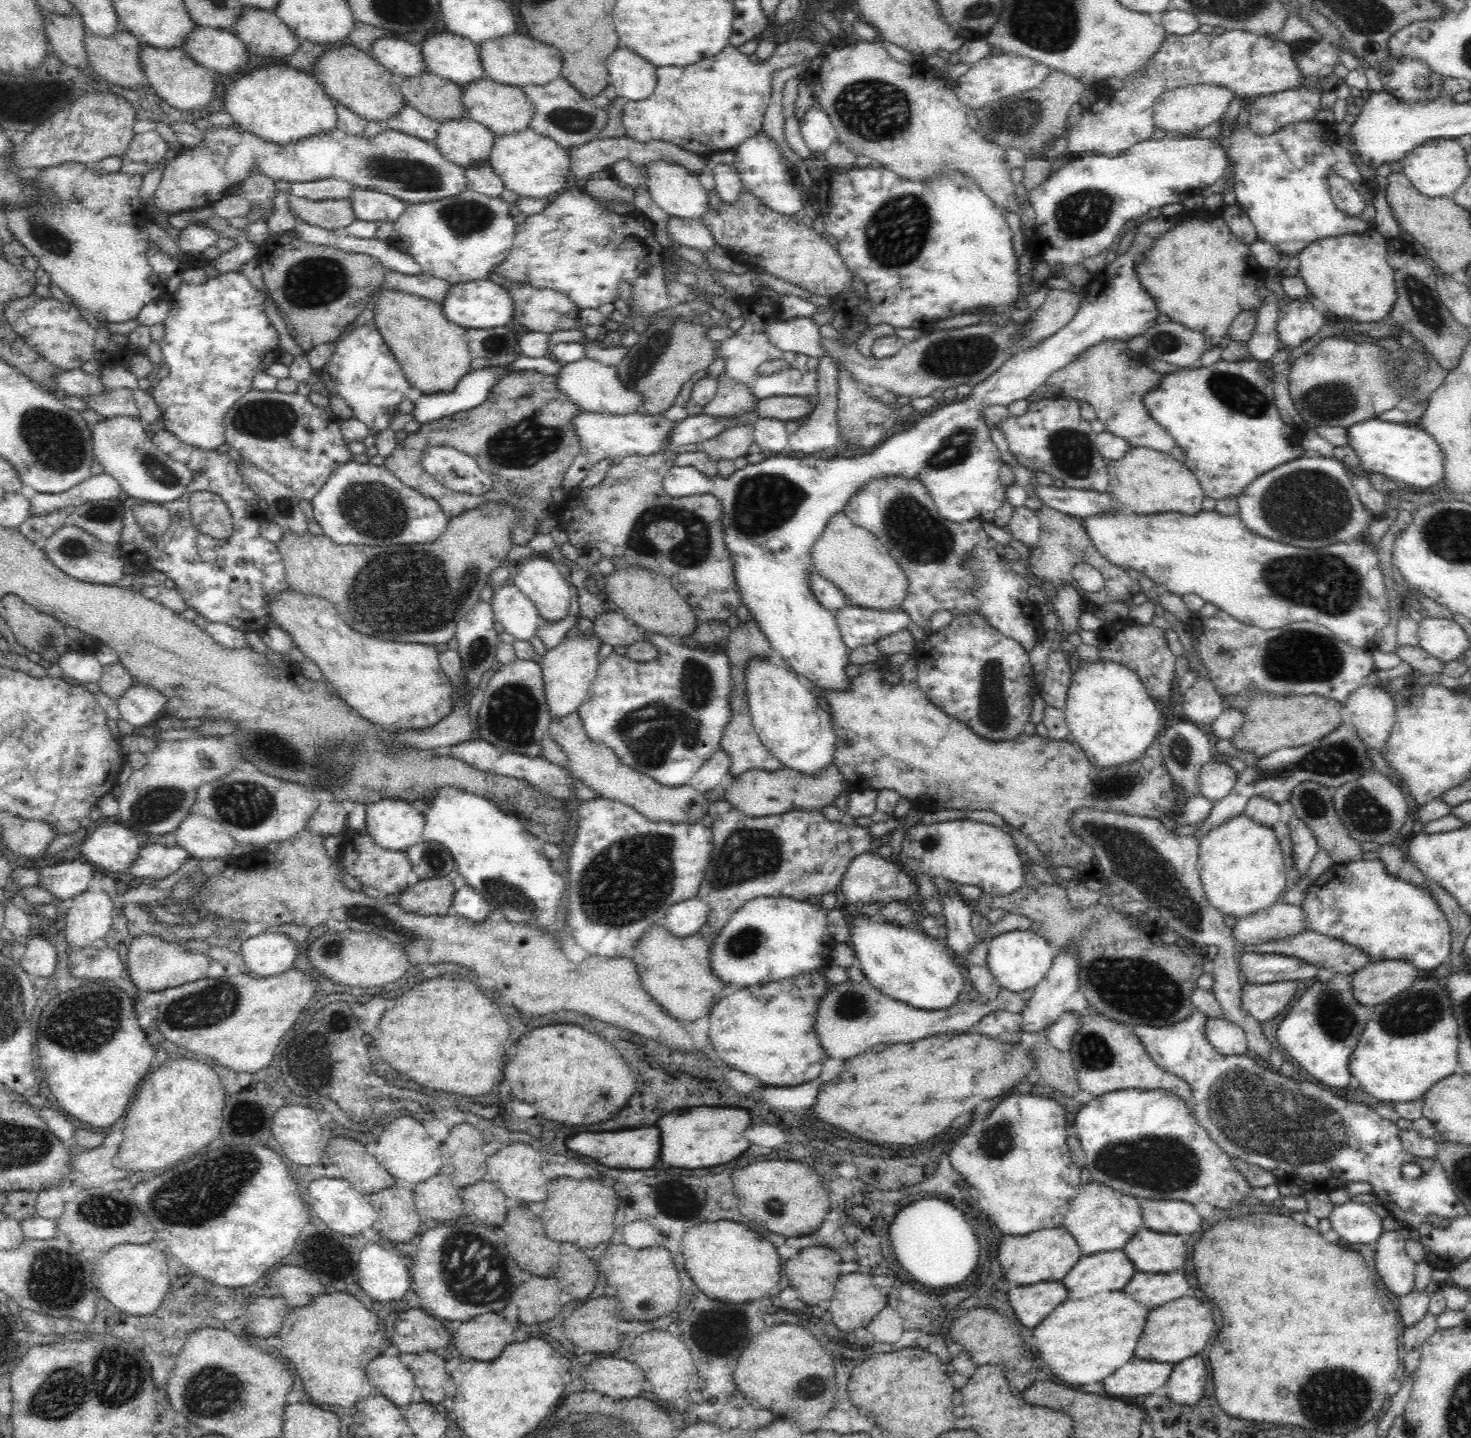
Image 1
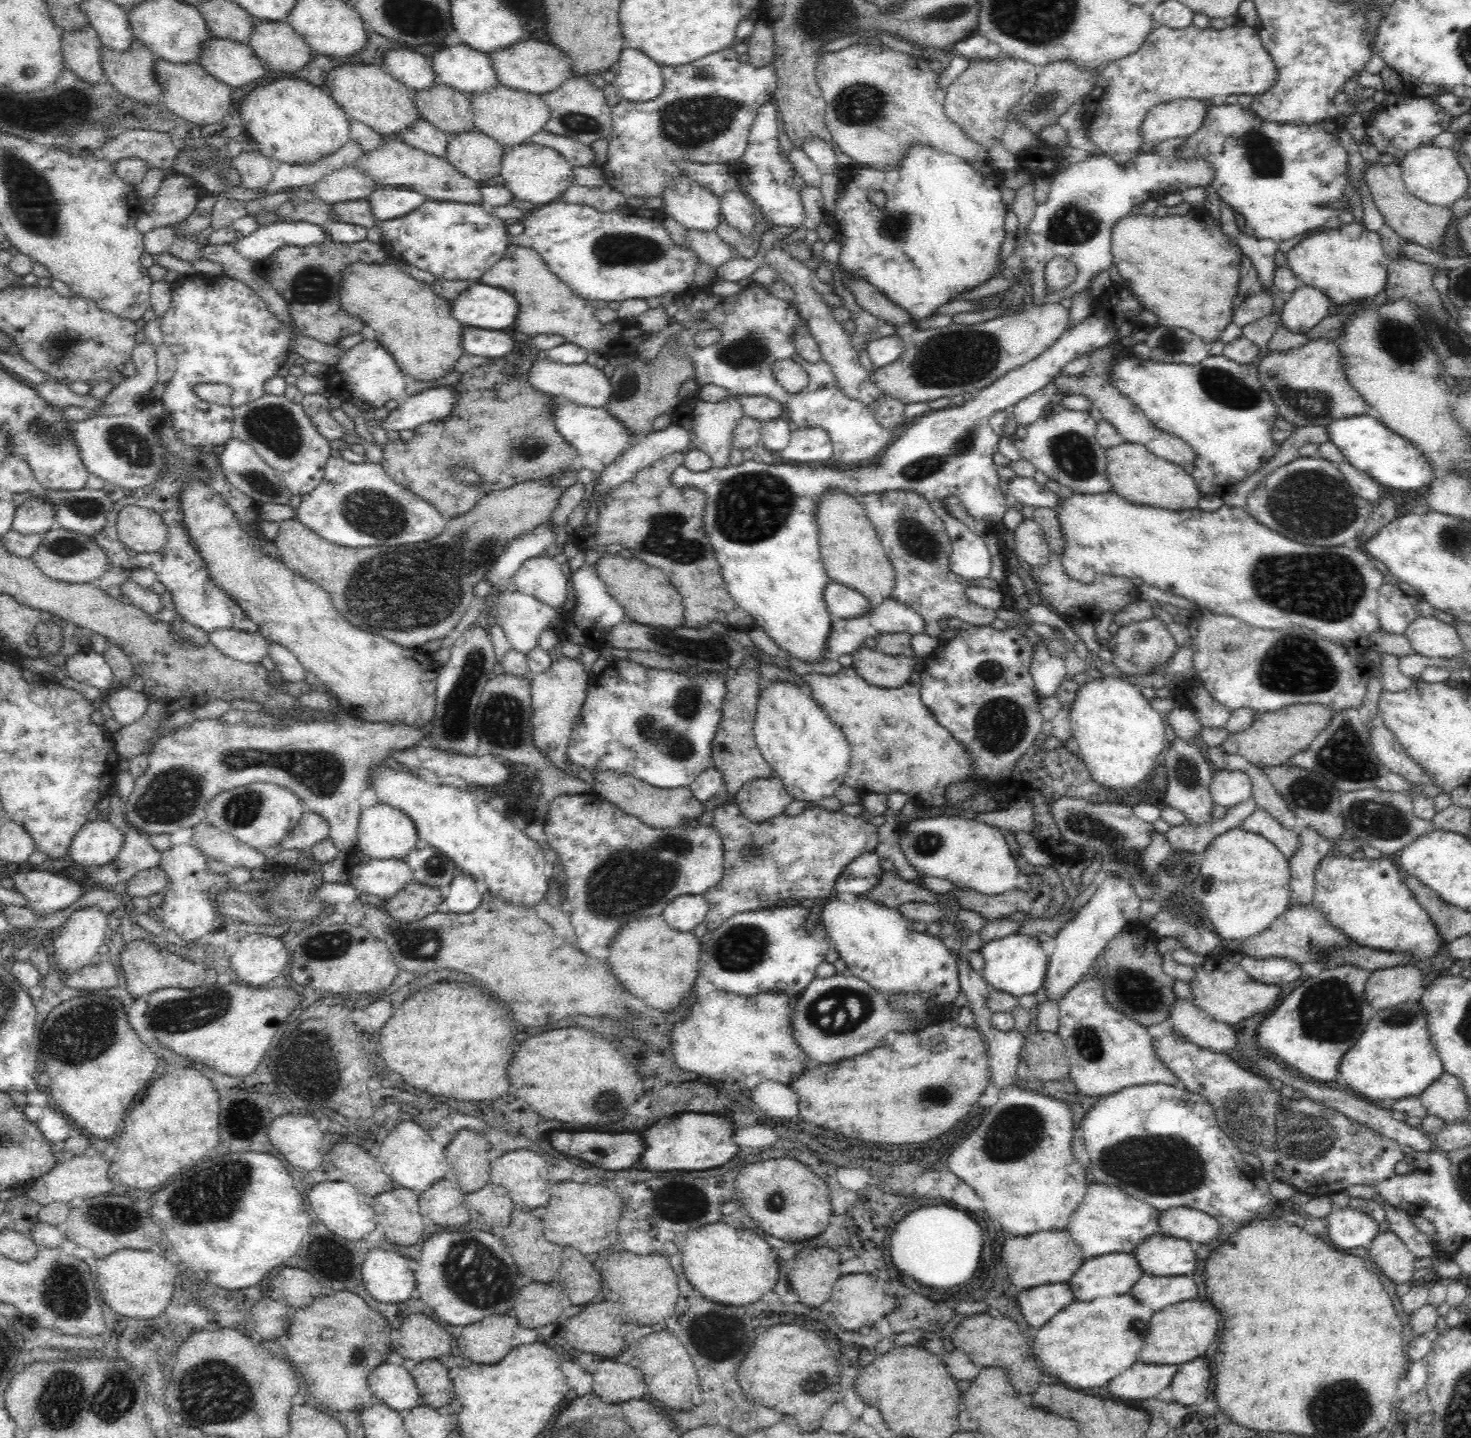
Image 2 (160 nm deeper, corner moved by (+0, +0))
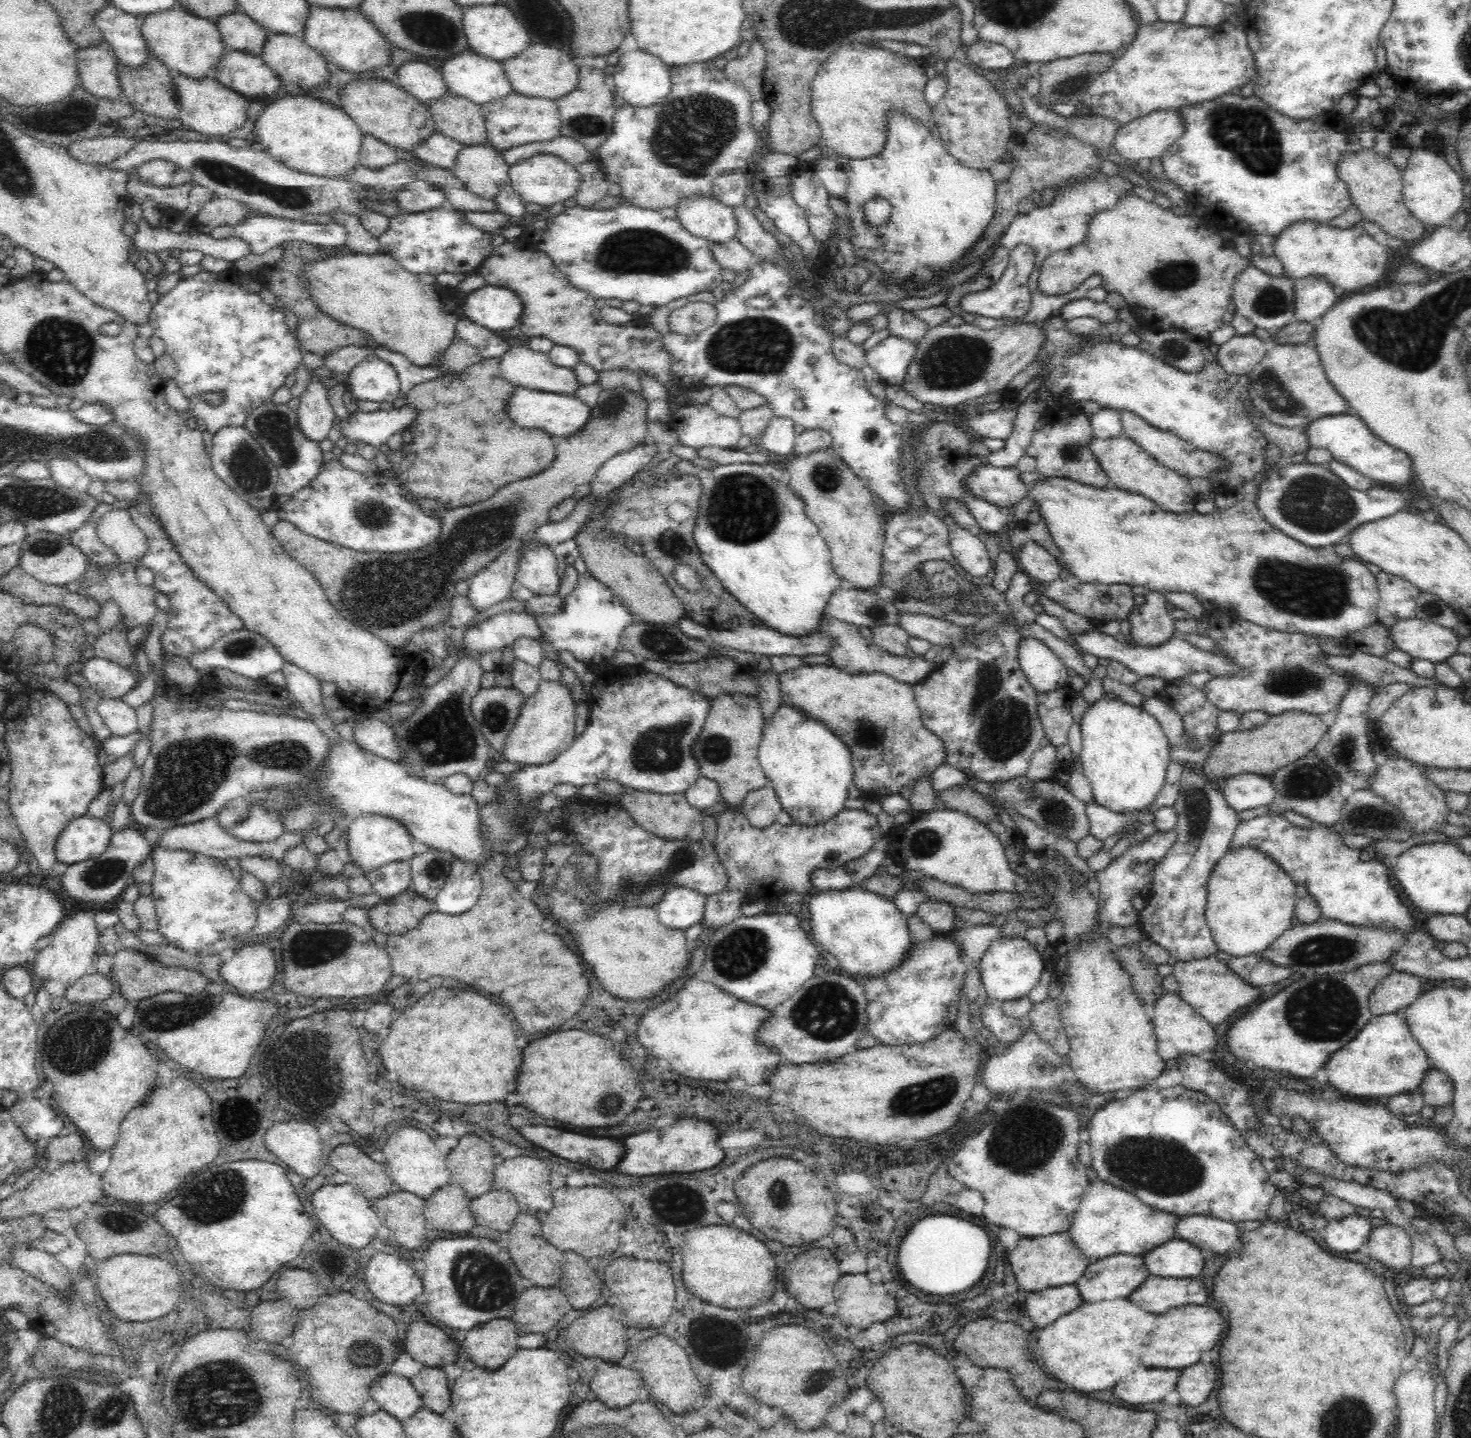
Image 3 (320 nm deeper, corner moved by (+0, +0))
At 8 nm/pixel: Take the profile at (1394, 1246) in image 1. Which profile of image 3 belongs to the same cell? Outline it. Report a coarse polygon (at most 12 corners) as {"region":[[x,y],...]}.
{"region":[[1402,1227],[1372,1228],[1370,1262],[1413,1270],[1411,1240]]}

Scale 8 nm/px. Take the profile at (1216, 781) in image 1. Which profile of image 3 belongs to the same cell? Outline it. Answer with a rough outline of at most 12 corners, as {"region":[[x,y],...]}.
{"region":[[1237,774],[1218,787],[1237,812],[1280,799],[1270,777]]}

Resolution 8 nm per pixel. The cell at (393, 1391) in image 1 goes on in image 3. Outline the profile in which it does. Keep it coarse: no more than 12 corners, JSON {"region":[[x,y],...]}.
{"region":[[388,1372],[372,1384],[379,1410],[399,1421],[423,1408],[409,1378]]}

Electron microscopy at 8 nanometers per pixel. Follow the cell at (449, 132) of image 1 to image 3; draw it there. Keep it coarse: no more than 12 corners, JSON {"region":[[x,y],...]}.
{"region":[[489,143],[463,145],[452,169],[466,190],[492,201],[509,182]]}

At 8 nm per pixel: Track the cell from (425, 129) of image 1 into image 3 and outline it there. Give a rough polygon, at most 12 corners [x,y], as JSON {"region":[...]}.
{"region":[[442,133],[414,147],[414,159],[448,170],[462,147]]}

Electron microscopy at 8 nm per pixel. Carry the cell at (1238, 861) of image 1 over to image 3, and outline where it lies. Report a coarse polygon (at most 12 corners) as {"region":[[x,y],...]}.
{"region":[[1252,846],[1208,879],[1219,952],[1262,954],[1295,925],[1294,881]]}

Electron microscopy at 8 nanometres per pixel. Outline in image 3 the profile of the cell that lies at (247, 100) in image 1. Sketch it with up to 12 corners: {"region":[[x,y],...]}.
{"region":[[307,95],[270,100],[258,148],[292,170],[343,177],[363,132]]}

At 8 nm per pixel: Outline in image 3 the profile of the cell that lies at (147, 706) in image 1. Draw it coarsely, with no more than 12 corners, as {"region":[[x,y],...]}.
{"region":[[101,699],[96,712],[114,736],[138,728],[135,709],[121,699]]}

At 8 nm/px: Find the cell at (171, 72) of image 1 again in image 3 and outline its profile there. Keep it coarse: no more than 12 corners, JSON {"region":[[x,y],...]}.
{"region":[[173,74],[179,119],[206,136],[246,122],[248,98]]}

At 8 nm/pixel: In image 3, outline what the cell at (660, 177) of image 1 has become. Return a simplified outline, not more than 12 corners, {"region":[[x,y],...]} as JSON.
{"region":[[714,196],[681,200],[677,220],[716,244],[736,239],[733,208]]}

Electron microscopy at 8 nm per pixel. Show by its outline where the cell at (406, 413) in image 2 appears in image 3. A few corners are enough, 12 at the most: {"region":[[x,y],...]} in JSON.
{"region":[[400,409],[349,414],[342,435],[376,450],[416,419]]}

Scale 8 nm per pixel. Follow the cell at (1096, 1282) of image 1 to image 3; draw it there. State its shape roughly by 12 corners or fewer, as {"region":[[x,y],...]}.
{"region":[[1143,1256],[1091,1262],[1084,1302],[1128,1298],[1151,1274]]}

